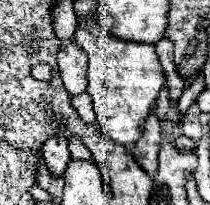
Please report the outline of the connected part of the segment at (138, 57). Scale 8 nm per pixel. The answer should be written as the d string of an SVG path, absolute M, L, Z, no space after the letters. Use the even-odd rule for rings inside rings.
M85 16L75 30L75 42L85 50L89 58L89 86L87 92L93 98L98 126L107 137L123 146L131 146L141 138L145 118L155 104L161 86L165 84L163 70L159 66L153 44L133 44L113 38L105 28L97 24L97 16Z

